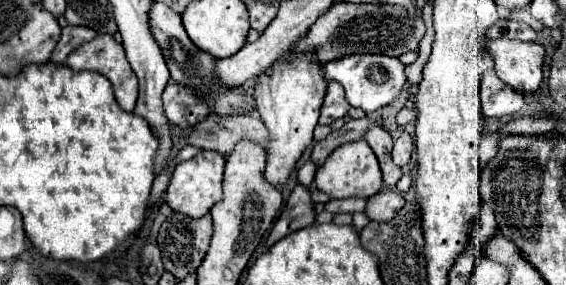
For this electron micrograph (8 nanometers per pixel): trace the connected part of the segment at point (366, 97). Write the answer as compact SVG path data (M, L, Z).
M354 55L354 57L342 57L342 61L330 61L330 65L324 65L326 77L330 81L338 81L346 89L346 99L352 107L358 107L366 111L366 115L390 105L396 101L398 93L402 91L406 83L404 65L396 57L386 55Z

